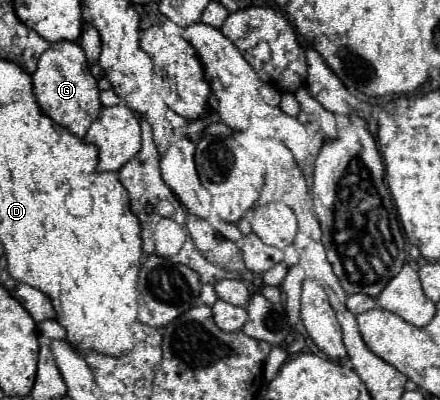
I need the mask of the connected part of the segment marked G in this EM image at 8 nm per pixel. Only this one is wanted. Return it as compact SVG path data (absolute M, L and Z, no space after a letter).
M55 43L41 57L37 71L31 75L33 93L37 97L37 105L43 115L47 115L53 123L69 129L77 137L85 137L91 123L99 117L99 91L97 79L87 69L87 57L77 43Z

